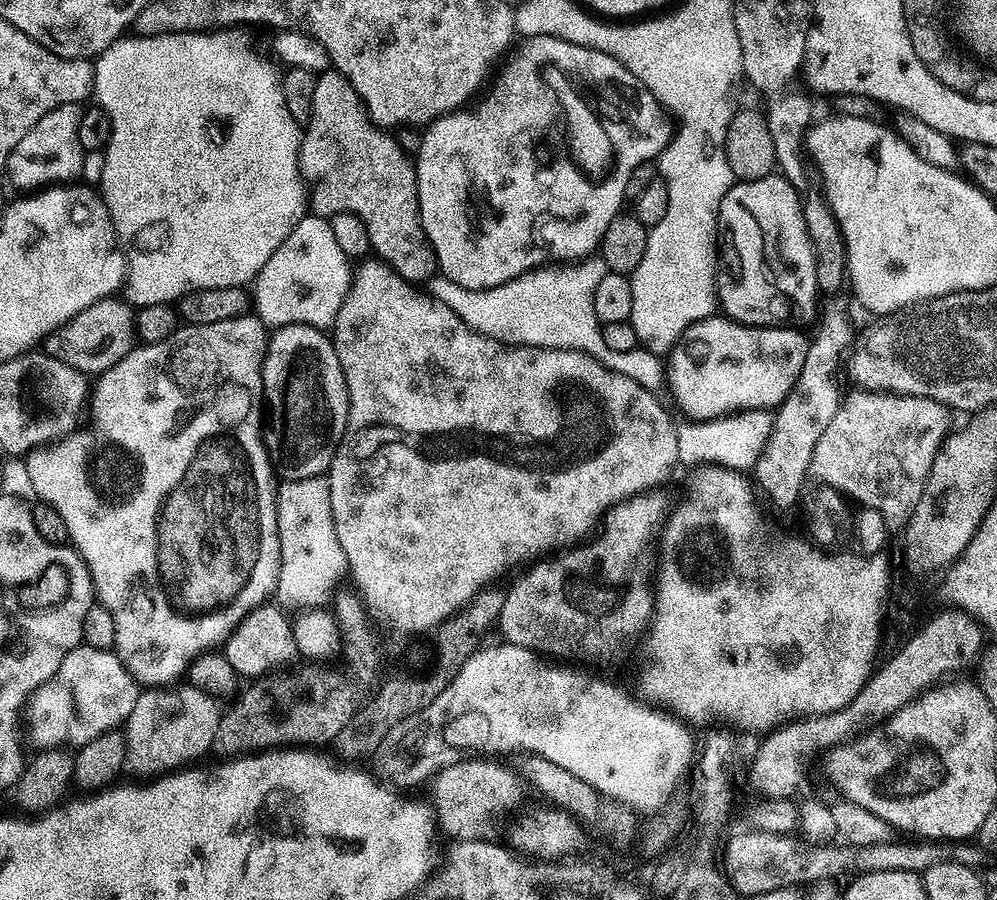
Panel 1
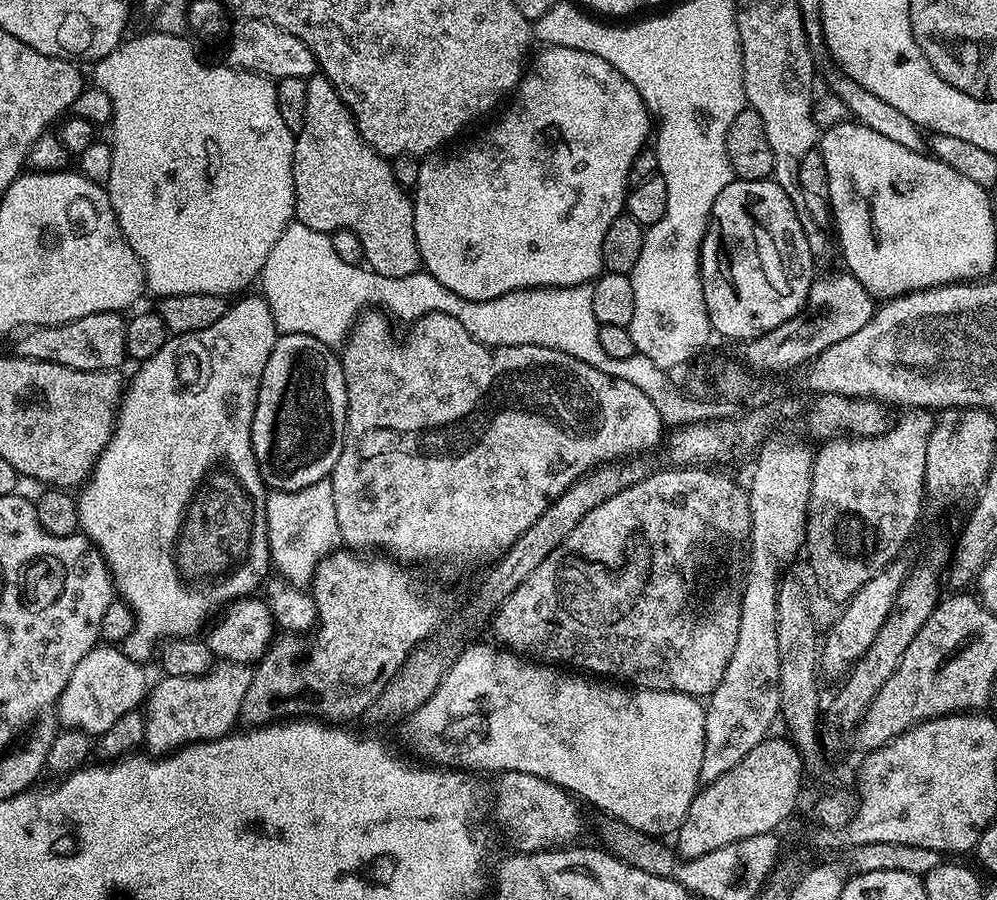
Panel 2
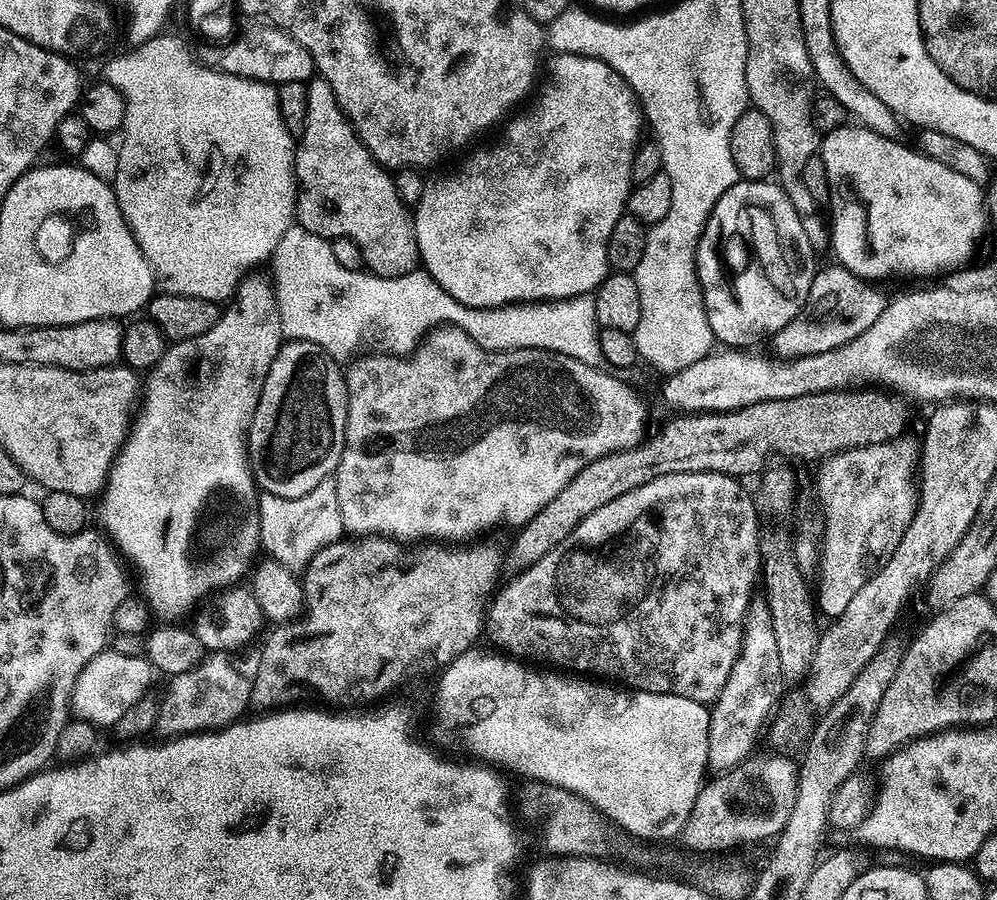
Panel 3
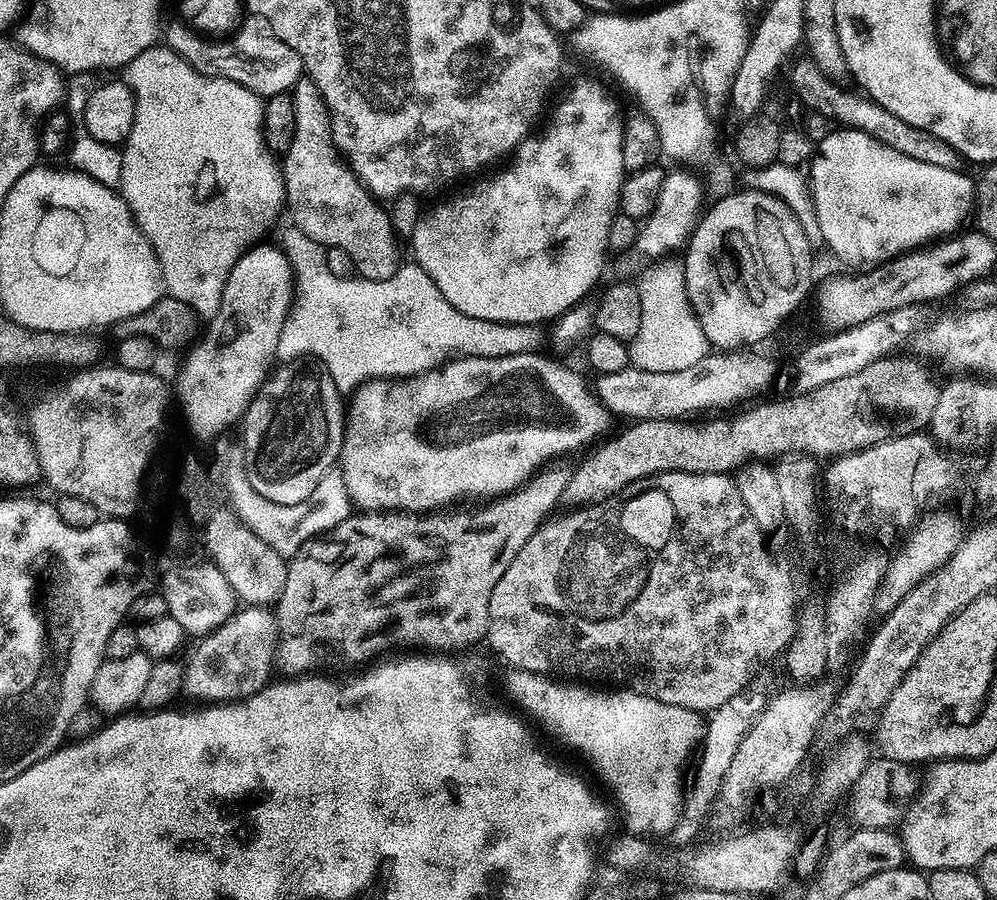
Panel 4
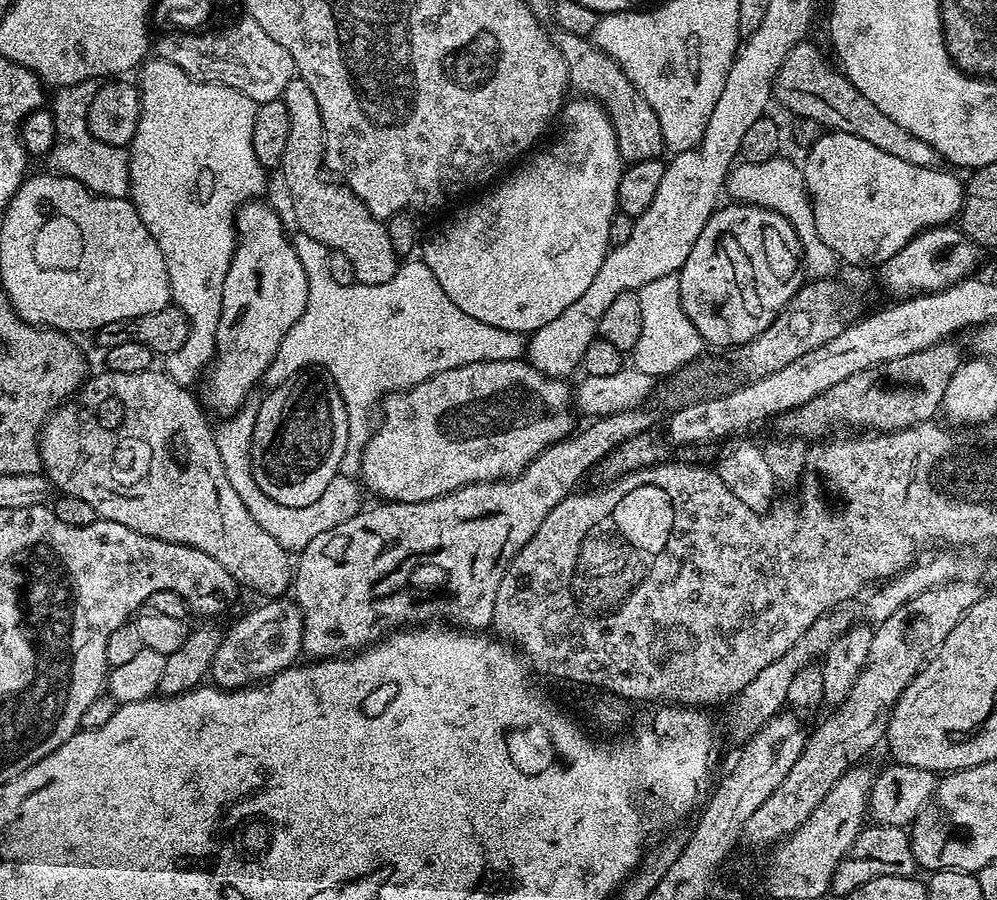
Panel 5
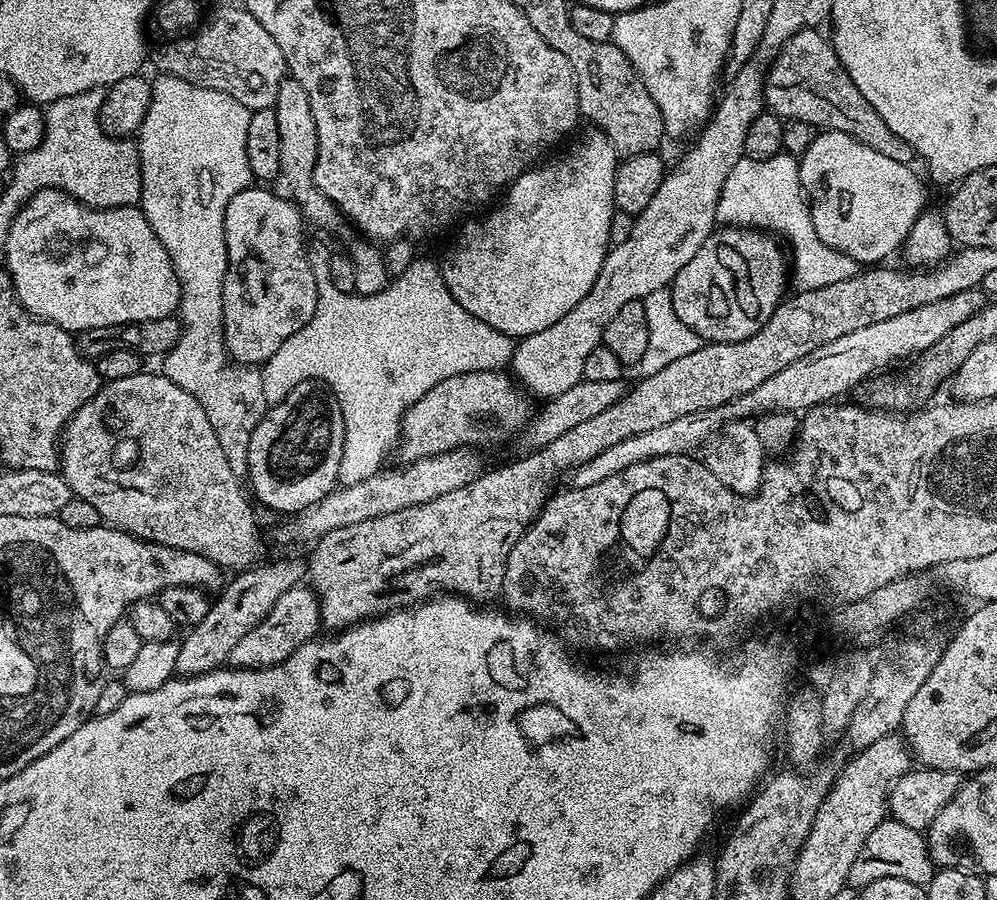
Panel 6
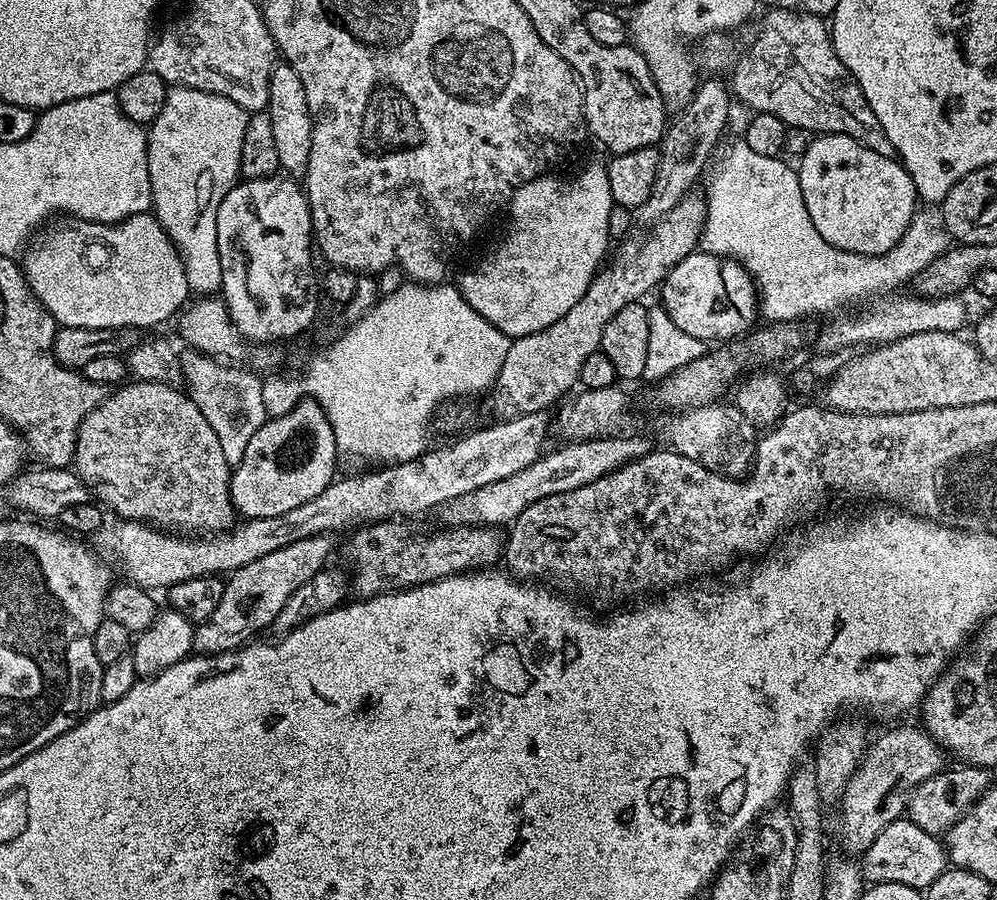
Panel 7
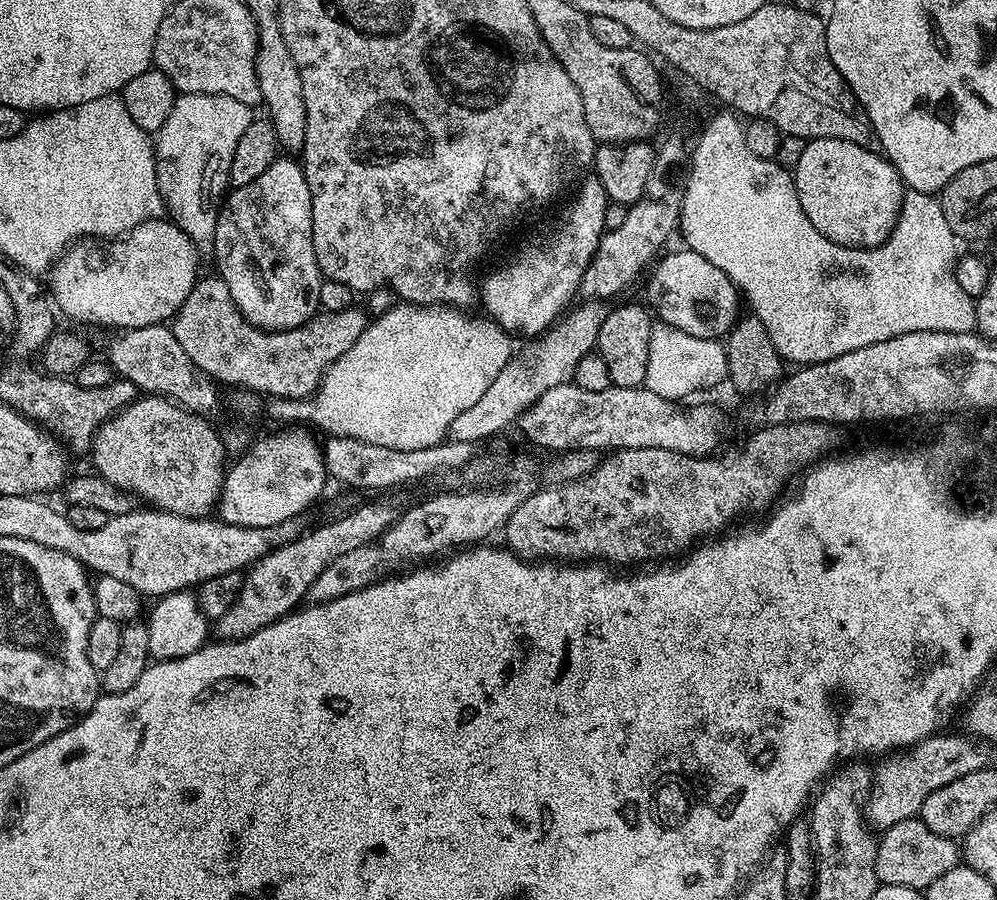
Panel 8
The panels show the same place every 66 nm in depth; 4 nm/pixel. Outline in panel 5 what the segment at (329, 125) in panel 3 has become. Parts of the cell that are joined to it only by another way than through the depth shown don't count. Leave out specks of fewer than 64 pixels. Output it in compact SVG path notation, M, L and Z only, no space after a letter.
M299 78L292 80L286 86L282 99L286 114L290 114L290 138L286 138L286 150L278 172L284 175L284 188L292 203L295 227L329 250L346 254L346 258L350 258L350 266L354 266L356 283L382 286L382 282L390 282L396 273L398 259L390 244L388 225L383 220L374 219L347 184L326 175L322 114L310 86Z

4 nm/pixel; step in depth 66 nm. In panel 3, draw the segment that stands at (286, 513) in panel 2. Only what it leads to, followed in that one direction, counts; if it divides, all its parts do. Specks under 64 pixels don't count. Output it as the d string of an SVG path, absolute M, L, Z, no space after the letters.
M329 478L318 482L310 494L297 500L287 502L261 503L258 508L260 519L260 548L271 559L277 560L293 570L303 570L318 554L320 548L333 544L345 535L346 529L342 522L342 510L338 502L338 490L335 479Z

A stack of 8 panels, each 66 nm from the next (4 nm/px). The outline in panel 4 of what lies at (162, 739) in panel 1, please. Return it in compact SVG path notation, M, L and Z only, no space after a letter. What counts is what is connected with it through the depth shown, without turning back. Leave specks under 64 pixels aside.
M244 606L235 616L229 618L216 631L209 633L199 641L196 653L192 656L192 665L189 663L184 670L185 697L198 702L244 702L255 692L264 689L269 683L271 672L274 672L276 649L278 647L278 629L275 615L264 606Z

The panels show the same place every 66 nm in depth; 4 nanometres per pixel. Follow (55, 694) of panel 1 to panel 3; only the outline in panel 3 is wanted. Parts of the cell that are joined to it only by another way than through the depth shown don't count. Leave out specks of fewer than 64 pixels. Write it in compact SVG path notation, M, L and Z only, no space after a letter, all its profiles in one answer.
M105 650L88 662L74 686L71 711L81 720L97 726L114 726L138 698L149 695L154 669L147 656L130 657L127 654Z

